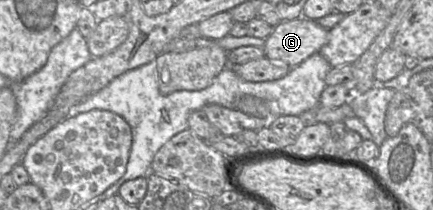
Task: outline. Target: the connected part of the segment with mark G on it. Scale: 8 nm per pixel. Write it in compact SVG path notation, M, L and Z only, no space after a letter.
M300 16L280 21L265 39L264 57L295 67L310 55L318 53L327 37L328 30L315 20Z

